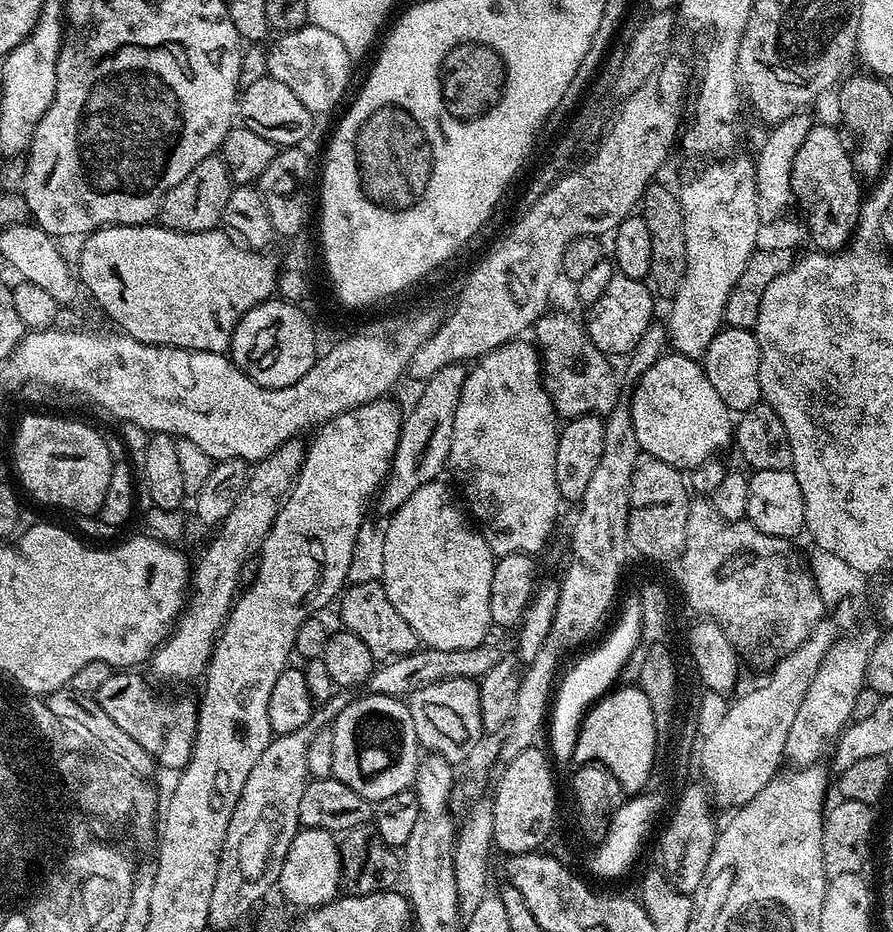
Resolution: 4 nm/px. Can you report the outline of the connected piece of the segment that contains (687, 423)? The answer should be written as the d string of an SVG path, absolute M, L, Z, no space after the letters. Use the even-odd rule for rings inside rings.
M664 354L656 360L644 376L641 377L633 394L632 416L634 434L640 443L640 451L648 452L654 458L662 458L662 462L670 462L670 466L681 470L696 469L707 460L719 457L723 448L733 443L734 420L728 407L718 398L718 390L710 386L710 378L706 378L703 363L691 356Z

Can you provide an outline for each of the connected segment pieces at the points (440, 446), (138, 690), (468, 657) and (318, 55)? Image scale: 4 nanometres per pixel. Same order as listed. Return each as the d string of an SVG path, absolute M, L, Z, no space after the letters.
M460 364L440 368L423 383L423 390L412 412L401 421L391 470L378 493L378 501L386 514L395 513L418 487L435 481L445 469L453 440L453 412L466 375L467 369Z
M120 670L115 674L109 674L106 682L102 682L102 686L98 686L98 690L94 694L94 700L101 713L113 720L119 729L124 730L130 738L134 738L134 742L138 742L138 746L142 746L142 750L146 750L152 755L153 760L161 769L176 768L182 770L190 762L192 757L192 747L196 741L196 713L198 704L195 699L191 700L188 696L176 696L173 700L167 700L164 696L159 696L146 681L140 676L128 676L127 671Z
M486 643L466 650L438 650L437 648L417 650L406 656L383 661L372 671L372 677L368 679L366 688L369 693L377 696L404 698L417 692L422 686L433 684L439 680L449 680L461 676L467 680L479 681L480 677L486 674L486 670L498 666L498 662L502 662L505 655L503 647L494 648Z
M315 26L299 28L297 32L285 32L271 49L267 49L268 75L283 82L293 92L302 106L314 114L328 112L344 96L348 79L352 76L354 57L342 46L339 38L334 38L330 30Z

